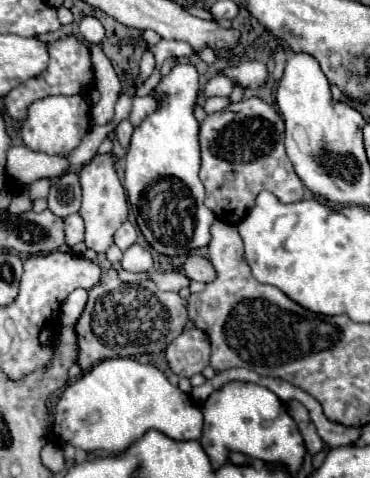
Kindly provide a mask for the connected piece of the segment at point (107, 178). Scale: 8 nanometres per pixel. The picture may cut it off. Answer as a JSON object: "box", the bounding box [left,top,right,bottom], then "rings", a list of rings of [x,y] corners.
{"box":[78,153,128,253],"rings":[[[104,153],[104,155],[94,155],[90,163],[86,163],[78,177],[80,177],[80,187],[82,187],[82,207],[80,215],[86,223],[86,239],[84,243],[94,249],[96,253],[104,253],[112,245],[112,237],[116,229],[128,219],[128,199],[126,191],[118,179],[116,173],[116,157],[114,153]]]}

